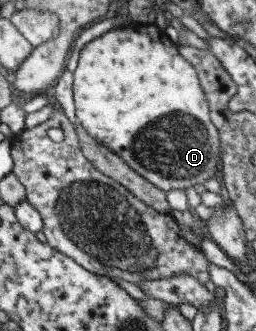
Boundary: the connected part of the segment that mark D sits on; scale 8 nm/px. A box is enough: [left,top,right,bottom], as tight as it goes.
[72,23,221,192]

